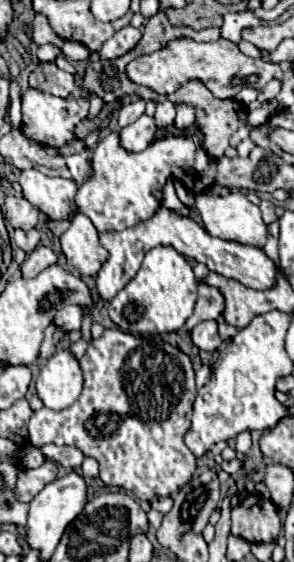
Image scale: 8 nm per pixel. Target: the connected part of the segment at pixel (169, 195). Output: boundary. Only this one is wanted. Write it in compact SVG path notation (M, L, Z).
M167 181L165 189L163 189L163 205L165 205L167 209L171 209L173 213L177 213L177 215L189 215L189 207L179 201L179 197L177 197L175 187L173 187L171 181Z

